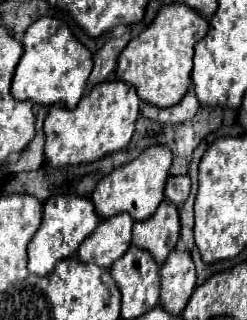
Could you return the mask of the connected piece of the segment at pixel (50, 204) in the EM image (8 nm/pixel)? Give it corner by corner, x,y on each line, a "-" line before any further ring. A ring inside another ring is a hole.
52,196
44,204
42,224
28,244
28,270
32,274
44,276
50,274
58,262
76,254
80,242
88,238
98,226
100,218
92,206
92,200
86,196

